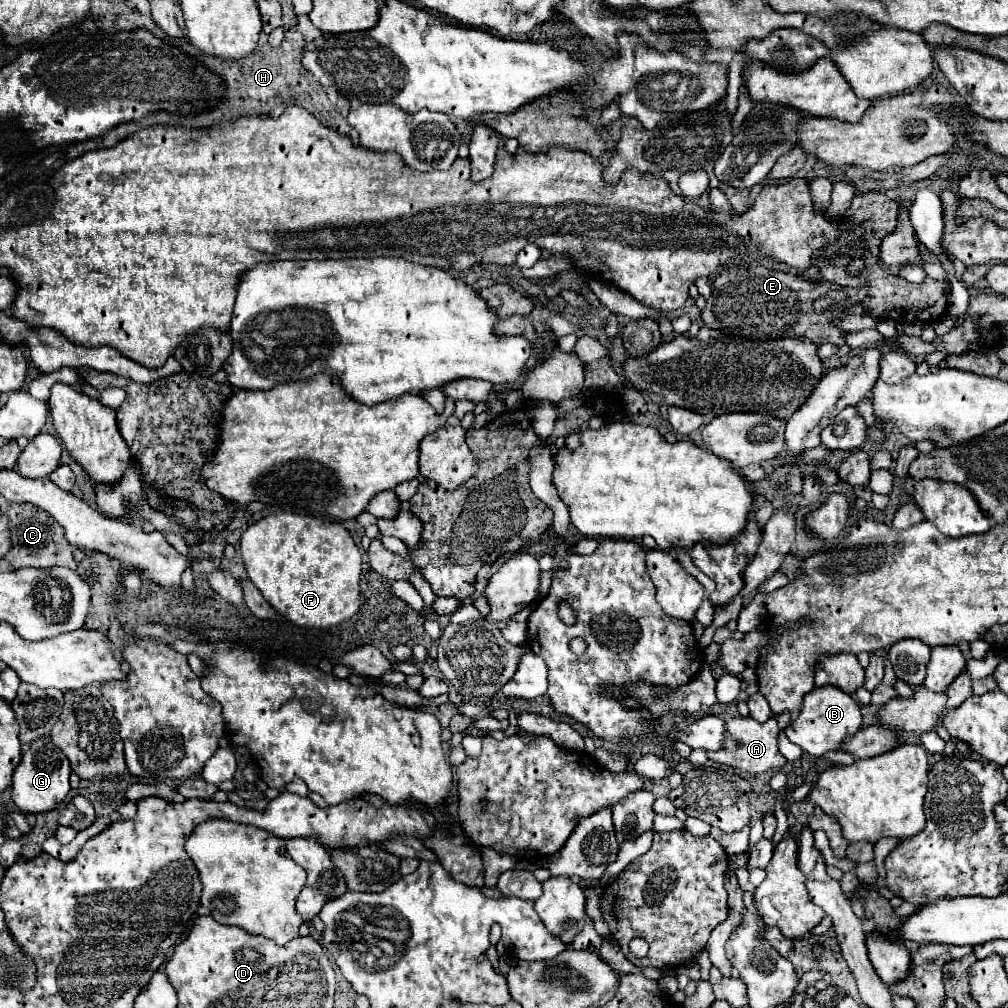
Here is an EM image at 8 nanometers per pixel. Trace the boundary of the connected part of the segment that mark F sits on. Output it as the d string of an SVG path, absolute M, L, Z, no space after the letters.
M276 512L250 524L240 538L240 552L252 584L280 616L302 628L330 628L352 618L360 608L360 550L340 522L326 518Z

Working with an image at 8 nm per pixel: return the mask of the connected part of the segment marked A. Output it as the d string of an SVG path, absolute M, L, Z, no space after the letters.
M782 712L778 716L772 716L764 724L756 722L754 718L730 718L726 720L726 738L720 750L708 752L708 758L714 762L722 762L726 766L750 772L750 774L760 774L766 770L780 770L786 764L786 758L778 750L778 734L790 724L790 714Z

